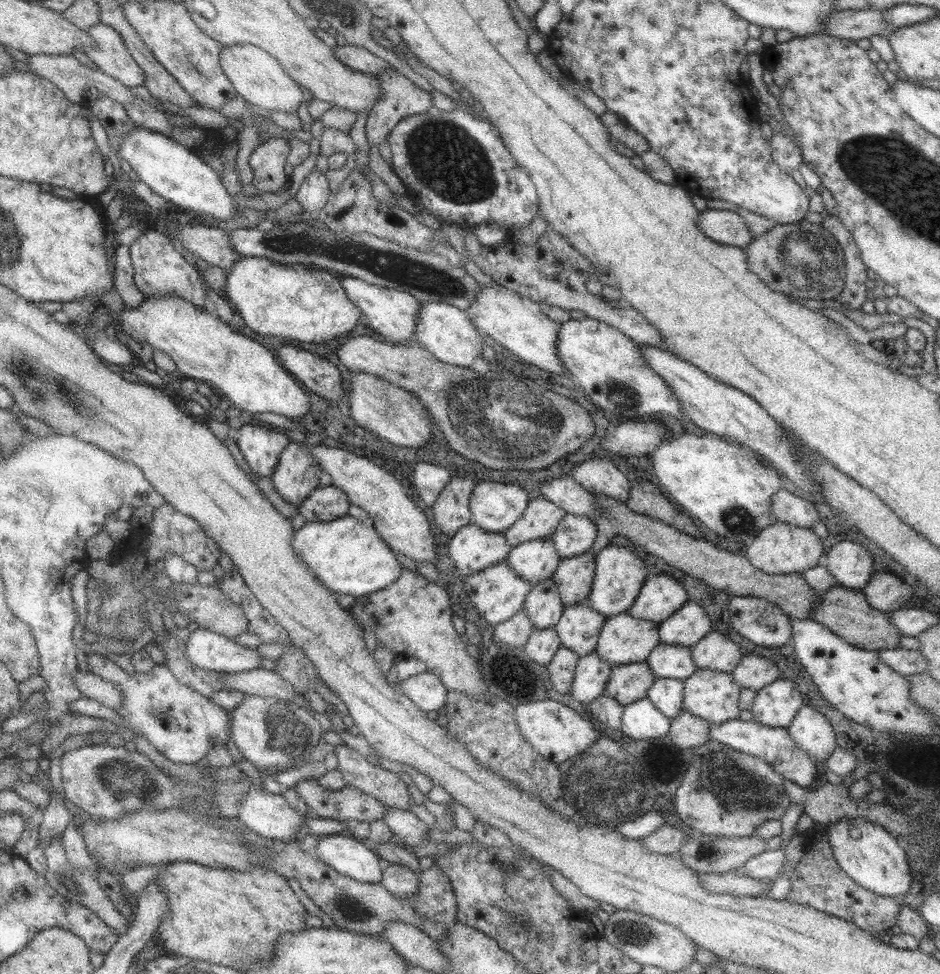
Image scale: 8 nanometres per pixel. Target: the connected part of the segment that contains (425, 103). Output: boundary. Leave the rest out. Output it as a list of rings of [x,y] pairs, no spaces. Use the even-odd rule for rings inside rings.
[[[390,68],[388,71],[378,74],[377,77],[378,83],[380,83],[380,98],[369,111],[365,133],[368,142],[379,145],[388,140],[390,132],[394,130],[394,126],[400,120],[410,115],[422,114],[434,106],[434,98],[430,92],[418,87],[395,68]]]

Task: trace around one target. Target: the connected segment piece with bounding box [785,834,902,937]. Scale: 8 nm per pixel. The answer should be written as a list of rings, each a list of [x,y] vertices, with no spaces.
[[[828,834],[820,839],[812,839],[810,846],[805,849],[800,862],[789,876],[792,890],[785,900],[790,904],[797,903],[846,920],[875,937],[889,933],[891,927],[897,924],[895,918],[899,914],[901,899],[880,897],[847,876],[834,856]]]

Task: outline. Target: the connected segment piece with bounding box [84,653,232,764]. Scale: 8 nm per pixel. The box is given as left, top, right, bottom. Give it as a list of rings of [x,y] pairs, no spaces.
[[[88,653],[86,656],[84,669],[92,674],[101,676],[114,687],[119,687],[121,696],[124,697],[122,707],[118,709],[118,714],[130,722],[130,726],[140,730],[146,740],[161,752],[168,760],[175,763],[194,764],[200,762],[201,758],[208,756],[208,751],[212,745],[216,743],[228,742],[228,735],[232,732],[232,716],[231,710],[222,708],[218,704],[214,704],[208,697],[201,696],[198,692],[192,690],[188,686],[181,684],[176,680],[176,676],[170,672],[169,666],[166,664],[154,665],[154,667],[144,673],[129,674],[124,671],[118,664],[112,660],[97,653]]]

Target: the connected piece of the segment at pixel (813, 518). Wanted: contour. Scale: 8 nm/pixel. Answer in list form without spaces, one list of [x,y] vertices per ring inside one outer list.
[[[785,488],[772,494],[770,514],[772,518],[780,522],[808,529],[813,528],[813,524],[821,520],[814,504]]]

